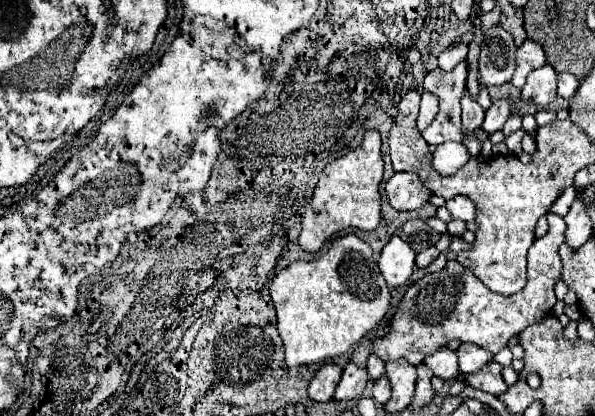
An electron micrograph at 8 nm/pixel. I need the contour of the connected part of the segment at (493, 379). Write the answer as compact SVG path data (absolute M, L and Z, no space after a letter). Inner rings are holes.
M493 362L493 364L489 364L489 368L483 368L477 374L465 374L465 378L467 378L469 386L479 388L489 394L495 394L495 396L501 396L509 388L501 376L501 370L503 368L497 362Z

